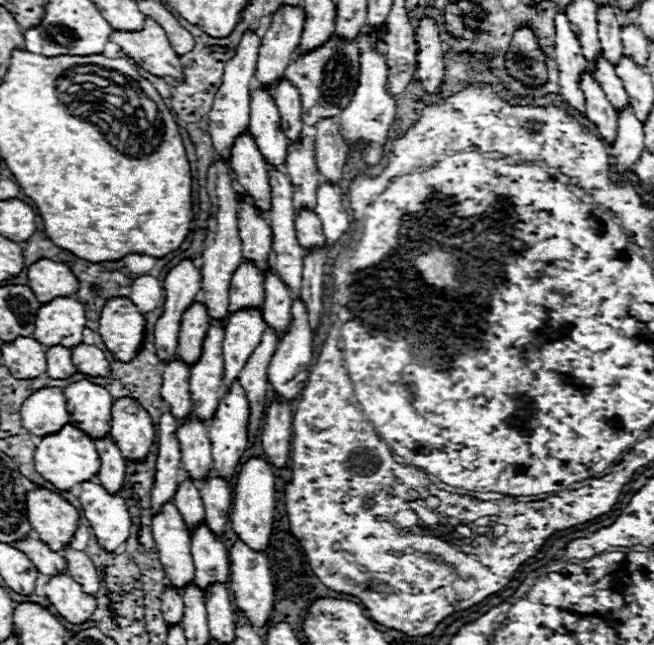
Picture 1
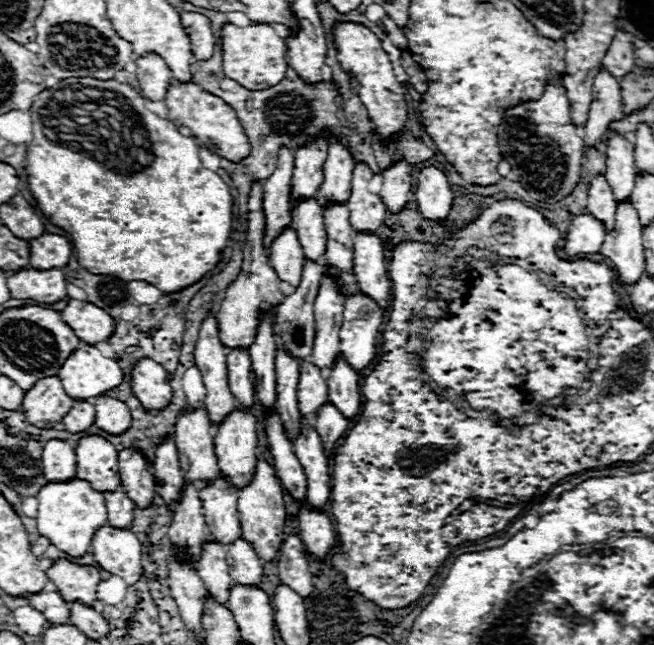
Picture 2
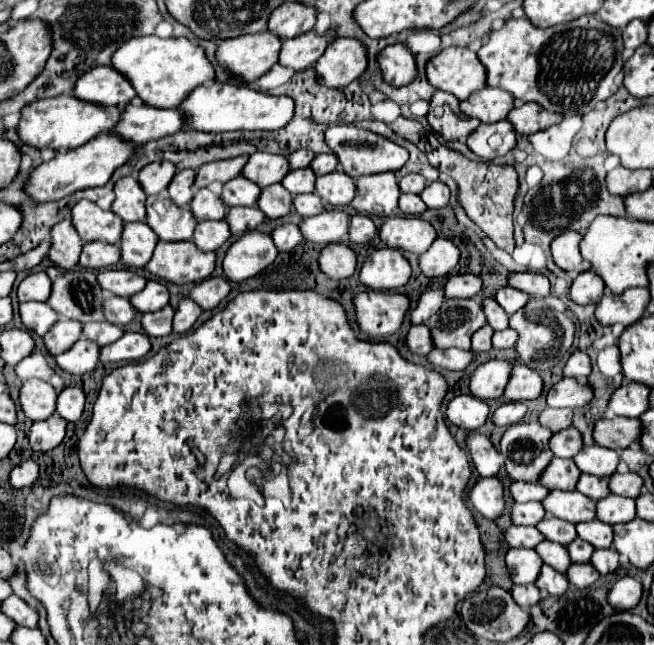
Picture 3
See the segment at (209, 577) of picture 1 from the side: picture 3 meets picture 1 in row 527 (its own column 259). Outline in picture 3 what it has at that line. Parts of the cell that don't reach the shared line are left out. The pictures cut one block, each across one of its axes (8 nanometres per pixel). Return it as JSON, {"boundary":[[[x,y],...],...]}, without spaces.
{"boundary":[[[272,184],[270,188],[264,188],[258,198],[258,208],[270,220],[288,216],[292,210],[292,204],[294,204],[294,198],[290,192],[286,192],[286,188],[282,188],[282,184]]]}

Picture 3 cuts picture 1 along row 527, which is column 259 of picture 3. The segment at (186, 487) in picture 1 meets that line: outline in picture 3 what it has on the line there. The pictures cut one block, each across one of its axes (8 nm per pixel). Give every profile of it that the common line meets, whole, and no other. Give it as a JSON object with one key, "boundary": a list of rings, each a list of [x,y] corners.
{"boundary":[[[236,176],[234,180],[228,180],[224,184],[222,200],[228,208],[232,208],[232,206],[254,206],[260,192],[262,190],[254,182],[246,180],[244,176]]]}

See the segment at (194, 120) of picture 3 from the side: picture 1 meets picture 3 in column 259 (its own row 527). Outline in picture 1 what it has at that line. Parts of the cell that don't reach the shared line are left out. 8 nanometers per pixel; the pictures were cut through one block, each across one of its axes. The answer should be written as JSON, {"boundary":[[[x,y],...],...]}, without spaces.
{"boundary":[[[84,482],[80,494],[82,514],[90,522],[98,544],[106,552],[116,552],[130,536],[130,516],[120,494],[108,494],[98,482]]]}

